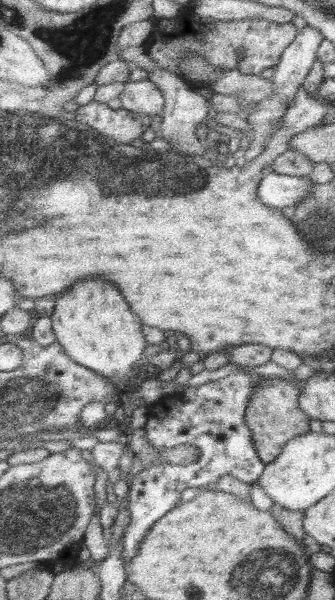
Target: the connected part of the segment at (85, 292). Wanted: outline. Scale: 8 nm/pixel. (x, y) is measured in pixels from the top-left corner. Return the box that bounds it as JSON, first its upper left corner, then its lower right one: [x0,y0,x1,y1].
[52,279,149,385]

